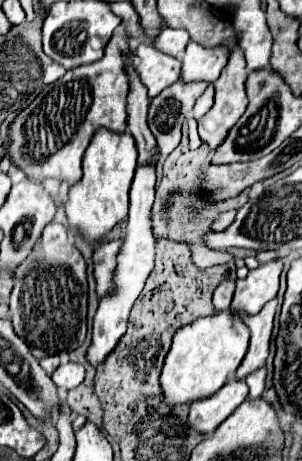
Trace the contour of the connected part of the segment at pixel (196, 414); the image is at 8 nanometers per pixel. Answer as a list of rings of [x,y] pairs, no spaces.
[[[231,378],[219,392],[209,398],[195,400],[189,412],[189,426],[207,434],[213,434],[217,426],[247,398],[249,388],[245,380]]]

